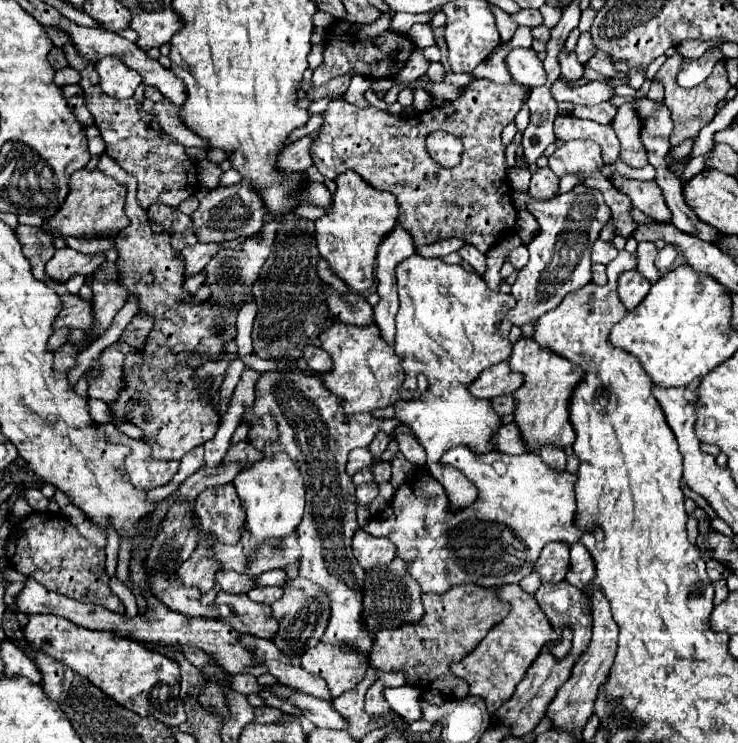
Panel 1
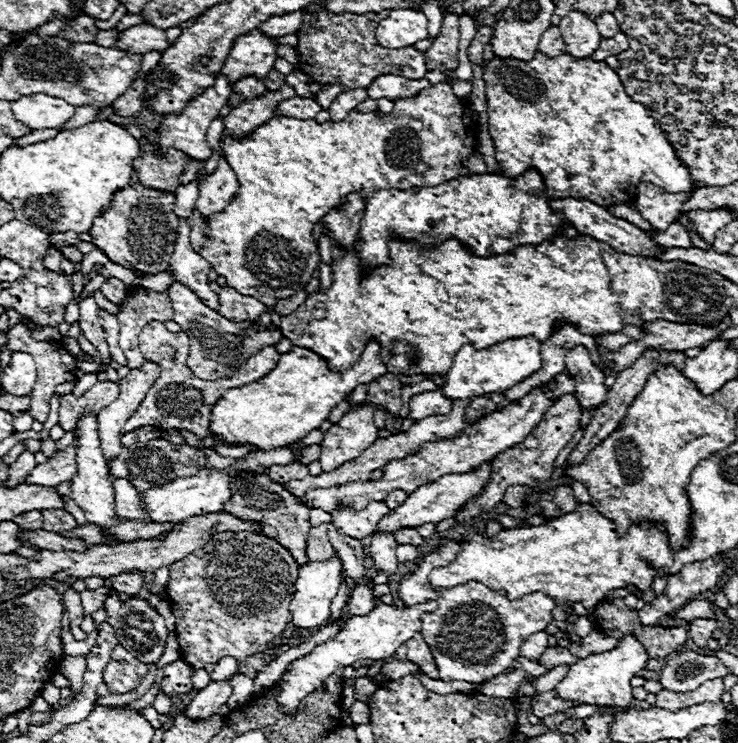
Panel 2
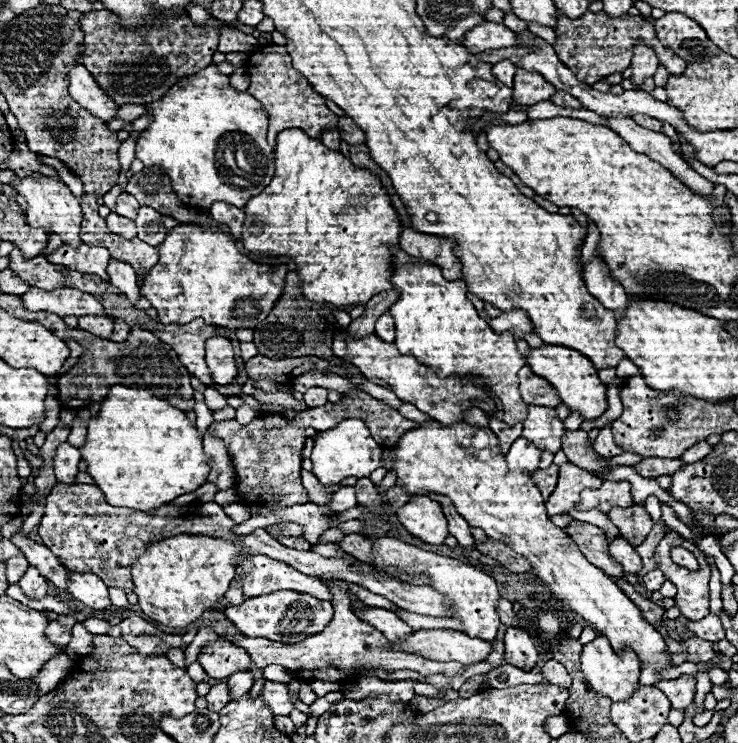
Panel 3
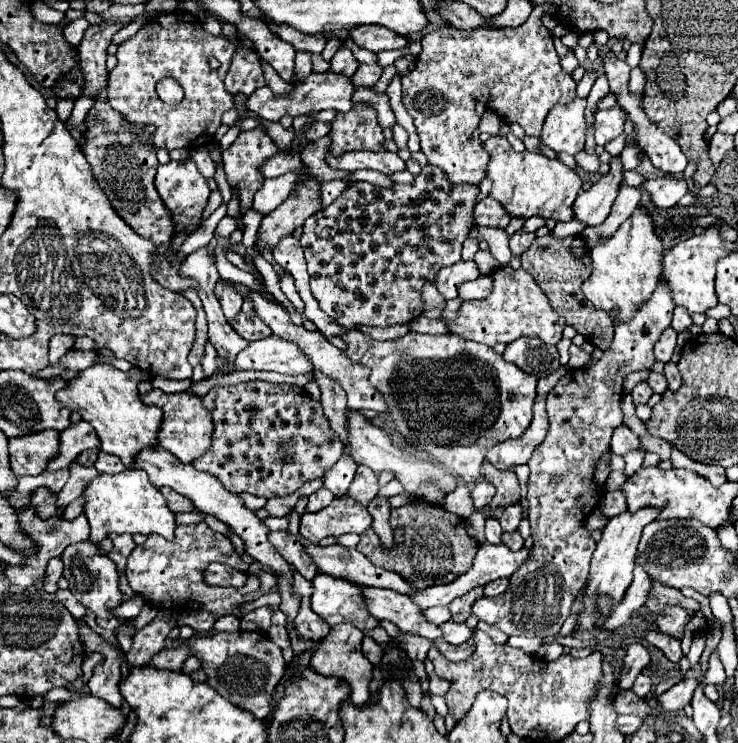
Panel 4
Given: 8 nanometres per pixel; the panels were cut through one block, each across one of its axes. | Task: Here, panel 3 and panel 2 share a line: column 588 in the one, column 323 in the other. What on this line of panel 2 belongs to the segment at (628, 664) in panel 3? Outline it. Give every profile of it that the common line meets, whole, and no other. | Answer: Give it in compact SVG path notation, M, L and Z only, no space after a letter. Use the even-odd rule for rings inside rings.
M432 600L424 602L424 604L414 604L410 608L378 604L366 616L348 618L346 624L342 626L342 630L334 638L330 638L328 642L316 646L310 654L306 654L306 656L302 656L302 658L288 664L282 678L278 680L278 684L282 684L280 694L276 694L276 702L278 702L280 710L284 714L294 716L298 712L298 708L300 708L302 698L306 698L310 692L316 692L324 684L324 680L330 674L336 672L336 668L352 666L358 660L390 658L398 650L398 646L402 646L416 632L420 632L420 626L422 626L420 614L422 612L434 612L434 610L436 610L436 604Z

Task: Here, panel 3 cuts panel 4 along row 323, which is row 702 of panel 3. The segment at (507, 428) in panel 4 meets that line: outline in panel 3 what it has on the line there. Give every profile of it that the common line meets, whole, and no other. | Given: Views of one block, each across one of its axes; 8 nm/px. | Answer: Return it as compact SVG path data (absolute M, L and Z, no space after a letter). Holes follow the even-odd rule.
M328 692L326 696L316 698L312 704L308 704L308 708L310 708L310 718L320 718L320 716L332 706L332 702L336 702L336 700L340 700L340 698L344 698L342 692Z

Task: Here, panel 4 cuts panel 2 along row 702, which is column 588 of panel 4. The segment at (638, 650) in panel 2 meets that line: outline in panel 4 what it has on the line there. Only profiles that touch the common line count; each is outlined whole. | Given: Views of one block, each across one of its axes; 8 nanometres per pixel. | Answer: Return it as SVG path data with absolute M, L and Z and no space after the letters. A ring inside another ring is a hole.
M642 508L636 512L620 512L618 516L610 518L608 526L602 530L602 540L598 542L594 556L592 556L592 564L590 564L590 576L588 576L588 584L586 584L586 594L584 594L584 610L578 618L578 628L580 630L592 630L594 622L598 620L598 612L596 612L596 596L598 594L610 594L614 604L620 604L624 598L626 588L632 582L632 570L634 570L634 556L636 556L636 548L642 536L642 528L646 524L650 524L652 520L656 520L660 514L660 508Z

